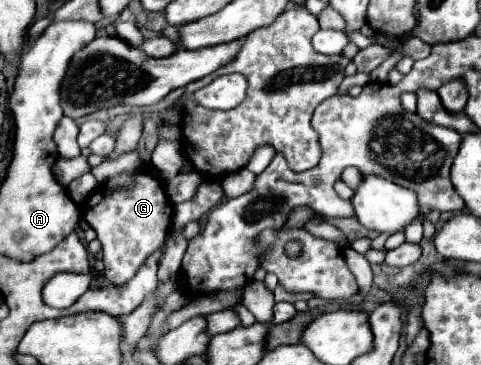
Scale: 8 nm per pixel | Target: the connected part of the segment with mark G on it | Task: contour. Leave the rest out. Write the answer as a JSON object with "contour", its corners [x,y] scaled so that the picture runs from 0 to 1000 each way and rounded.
{"contour":[[[256,474],[206,512],[177,551],[173,600],[198,627],[214,671],[218,764],[231,781],[260,781],[289,732],[339,677],[360,600],[360,562],[347,551],[339,496],[310,474]]]}

